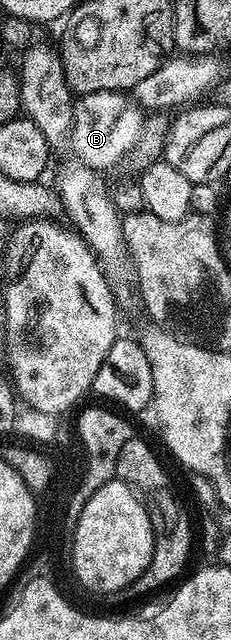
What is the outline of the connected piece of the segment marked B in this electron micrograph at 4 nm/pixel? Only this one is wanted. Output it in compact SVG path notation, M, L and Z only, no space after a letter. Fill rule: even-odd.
M98 90L81 94L74 101L74 121L69 148L81 166L106 171L112 168L126 152L135 148L143 131L144 115L140 107L123 92Z

